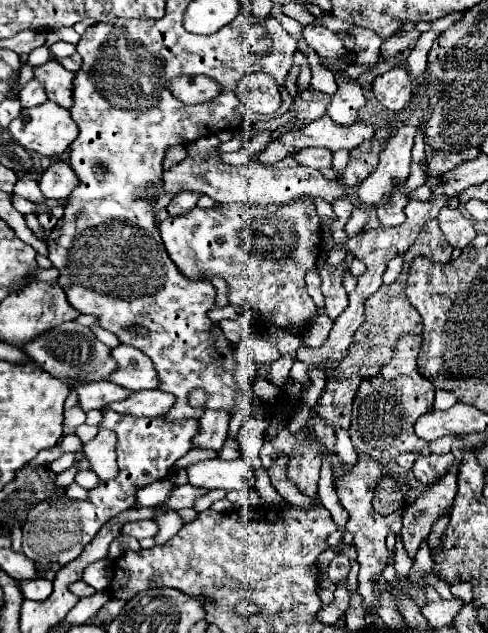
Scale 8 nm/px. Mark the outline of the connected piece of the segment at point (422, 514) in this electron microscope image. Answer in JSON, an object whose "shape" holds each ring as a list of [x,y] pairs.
{"shape":[[[455,460],[455,464],[445,476],[441,476],[441,480],[437,480],[437,484],[425,490],[413,504],[403,508],[401,540],[411,558],[419,550],[421,540],[429,536],[435,520],[445,512],[445,508],[453,504],[457,494],[457,472],[459,460]]]}

